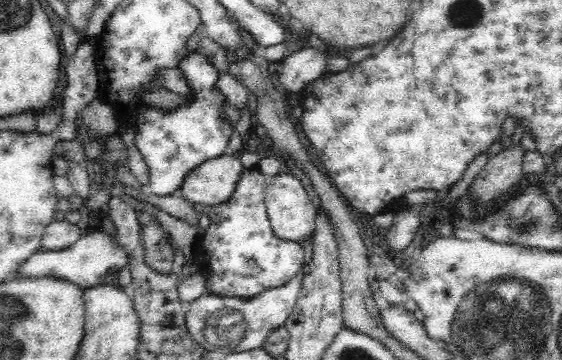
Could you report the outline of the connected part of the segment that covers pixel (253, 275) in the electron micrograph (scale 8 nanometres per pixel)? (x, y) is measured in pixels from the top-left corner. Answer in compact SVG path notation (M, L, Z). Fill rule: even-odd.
M257 167L240 172L238 181L226 201L212 206L210 225L200 241L211 266L211 280L205 283L207 294L222 297L252 297L271 287L280 287L304 269L301 244L280 241L272 231L265 208L264 189L267 178Z

